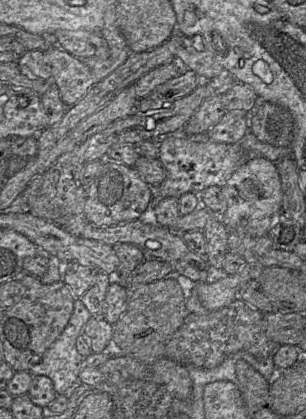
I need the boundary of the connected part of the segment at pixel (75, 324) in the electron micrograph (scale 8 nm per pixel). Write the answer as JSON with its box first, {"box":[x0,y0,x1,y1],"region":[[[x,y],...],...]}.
{"box":[32,298,92,395],"region":[[[76,298],[73,313],[55,342],[46,350],[41,361],[32,366],[32,376],[49,377],[58,395],[67,395],[79,381],[84,366],[84,358],[77,351],[76,340],[92,317],[86,306]]]}

